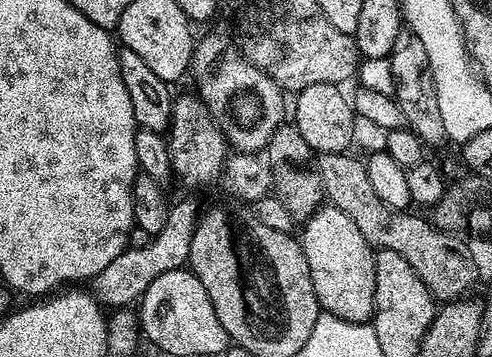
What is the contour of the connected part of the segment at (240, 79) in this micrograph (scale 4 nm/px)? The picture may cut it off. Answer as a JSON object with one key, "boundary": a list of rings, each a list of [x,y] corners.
{"boundary":[[[209,34],[196,43],[191,74],[197,77],[196,93],[217,119],[230,147],[237,152],[264,151],[275,128],[287,118],[286,95],[274,78],[248,57],[229,54],[229,38],[225,34]]]}

